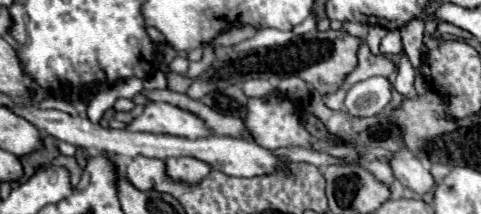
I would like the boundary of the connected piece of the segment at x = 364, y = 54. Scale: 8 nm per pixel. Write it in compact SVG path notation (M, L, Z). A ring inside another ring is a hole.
M364 41L358 48L358 66L346 76L342 88L348 90L356 82L362 82L362 80L372 78L372 76L388 76L392 72L394 72L394 64L390 60L386 60L382 54L372 56L370 50L368 50L368 45Z

